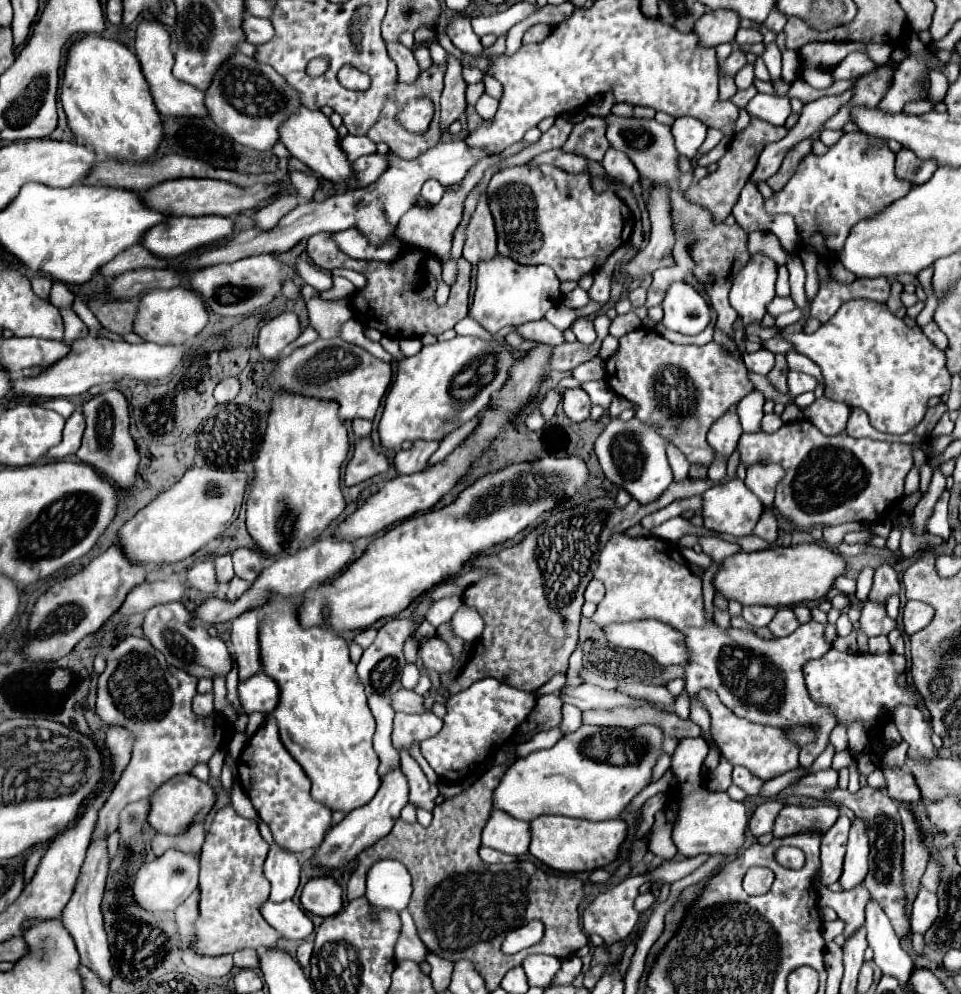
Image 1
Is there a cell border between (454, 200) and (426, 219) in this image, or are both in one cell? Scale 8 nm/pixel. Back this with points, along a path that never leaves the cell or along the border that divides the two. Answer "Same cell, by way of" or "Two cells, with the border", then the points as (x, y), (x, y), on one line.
Same cell, by way of (451, 213)

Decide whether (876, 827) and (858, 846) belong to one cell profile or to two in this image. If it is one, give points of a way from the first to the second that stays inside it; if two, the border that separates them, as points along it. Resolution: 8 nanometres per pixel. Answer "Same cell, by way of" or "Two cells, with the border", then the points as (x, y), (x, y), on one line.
Two cells, with the border (856, 818), (860, 818), (864, 822), (864, 825), (866, 826), (866, 835), (870, 846), (869, 871), (863, 884)

